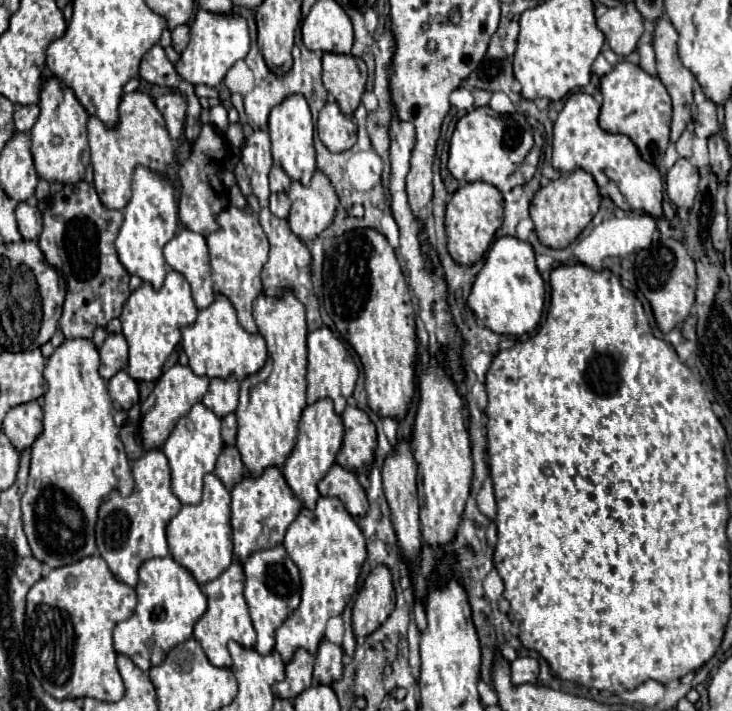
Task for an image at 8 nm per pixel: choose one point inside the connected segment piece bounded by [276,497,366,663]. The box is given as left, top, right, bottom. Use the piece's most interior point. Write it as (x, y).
(325, 542)

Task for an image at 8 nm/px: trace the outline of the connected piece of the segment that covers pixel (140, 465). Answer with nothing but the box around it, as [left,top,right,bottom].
[96,449,182,587]

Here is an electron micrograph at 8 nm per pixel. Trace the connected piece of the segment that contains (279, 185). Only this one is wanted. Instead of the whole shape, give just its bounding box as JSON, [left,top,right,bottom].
[270,163,290,193]

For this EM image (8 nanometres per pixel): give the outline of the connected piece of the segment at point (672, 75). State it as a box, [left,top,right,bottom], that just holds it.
[654,17,694,141]

